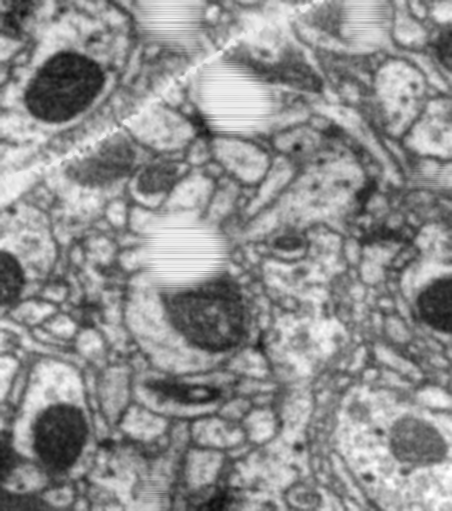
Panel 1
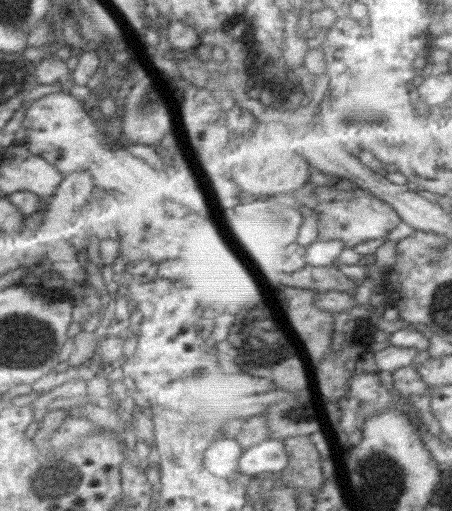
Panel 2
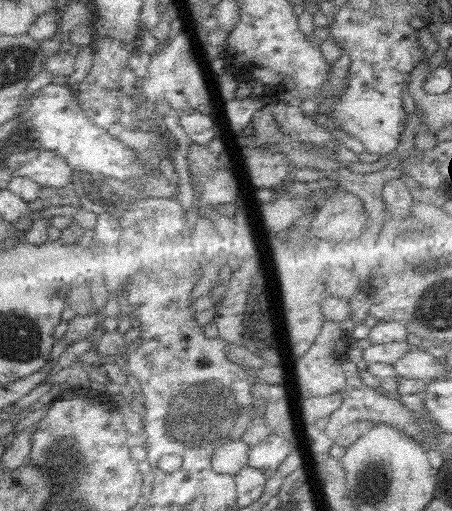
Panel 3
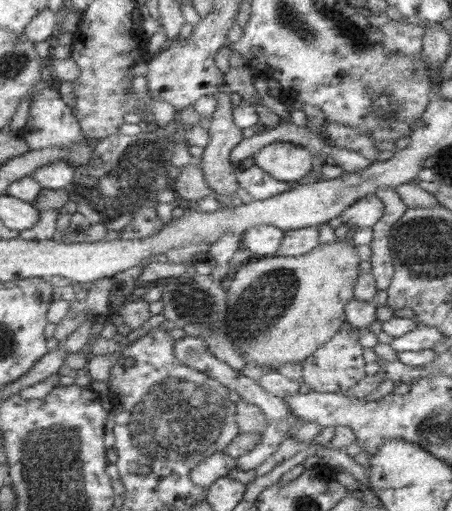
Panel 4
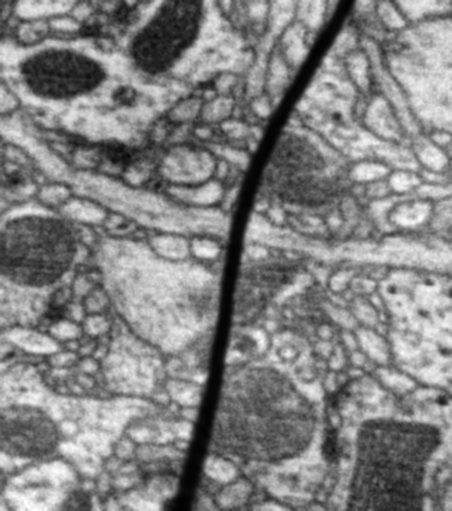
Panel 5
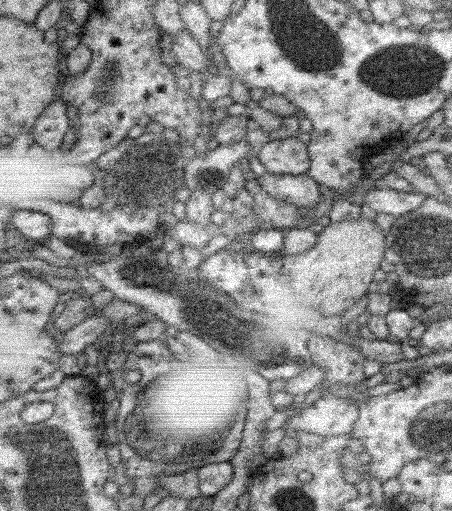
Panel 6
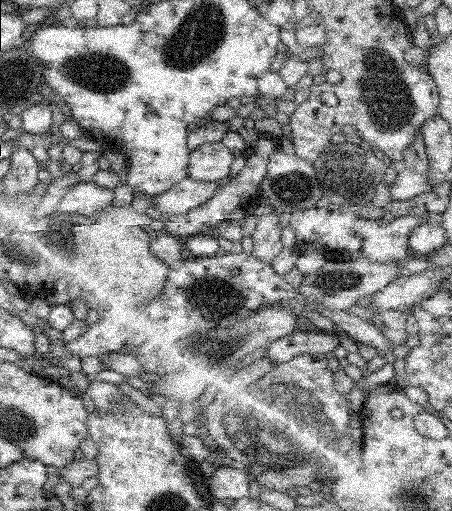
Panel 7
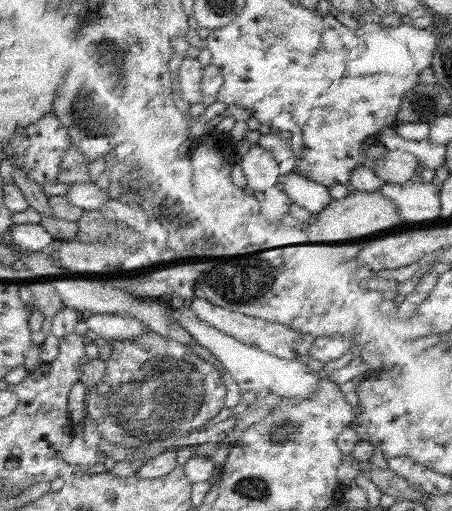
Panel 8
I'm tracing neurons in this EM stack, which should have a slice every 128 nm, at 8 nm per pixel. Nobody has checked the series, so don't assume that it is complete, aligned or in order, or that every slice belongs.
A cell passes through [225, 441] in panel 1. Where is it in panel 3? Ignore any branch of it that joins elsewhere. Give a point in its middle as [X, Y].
[271, 455]

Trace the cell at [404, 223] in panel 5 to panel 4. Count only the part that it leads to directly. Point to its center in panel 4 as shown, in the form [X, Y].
[19, 215]

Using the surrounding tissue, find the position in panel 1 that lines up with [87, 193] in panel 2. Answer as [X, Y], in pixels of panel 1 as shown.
[365, 161]

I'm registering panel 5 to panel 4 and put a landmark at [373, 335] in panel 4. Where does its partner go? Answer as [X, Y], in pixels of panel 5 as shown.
[94, 340]

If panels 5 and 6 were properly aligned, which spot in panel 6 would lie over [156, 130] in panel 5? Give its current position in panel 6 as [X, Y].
[314, 124]

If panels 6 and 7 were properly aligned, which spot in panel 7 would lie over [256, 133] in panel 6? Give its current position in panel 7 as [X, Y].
[240, 137]

